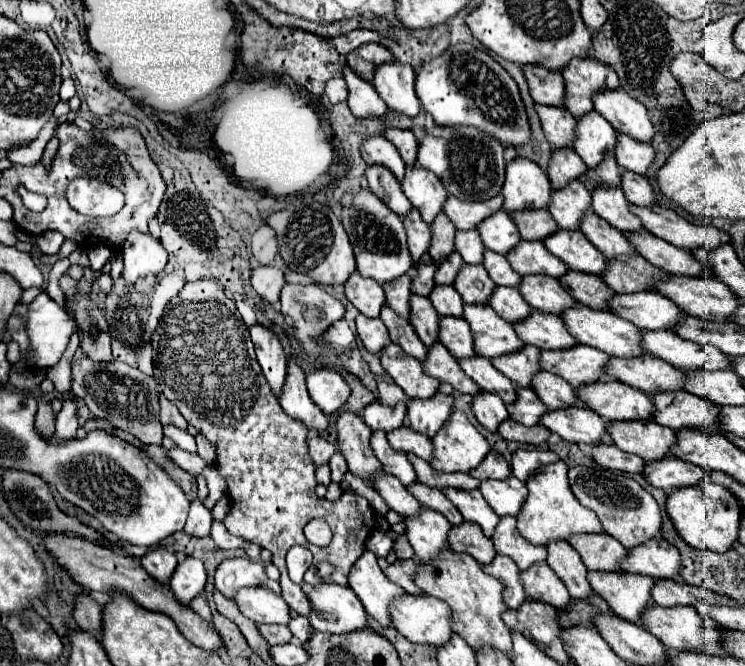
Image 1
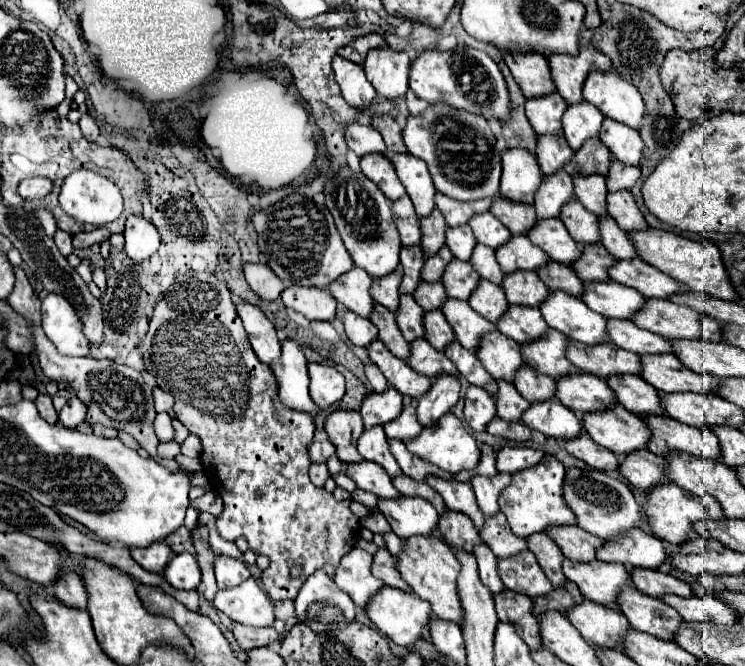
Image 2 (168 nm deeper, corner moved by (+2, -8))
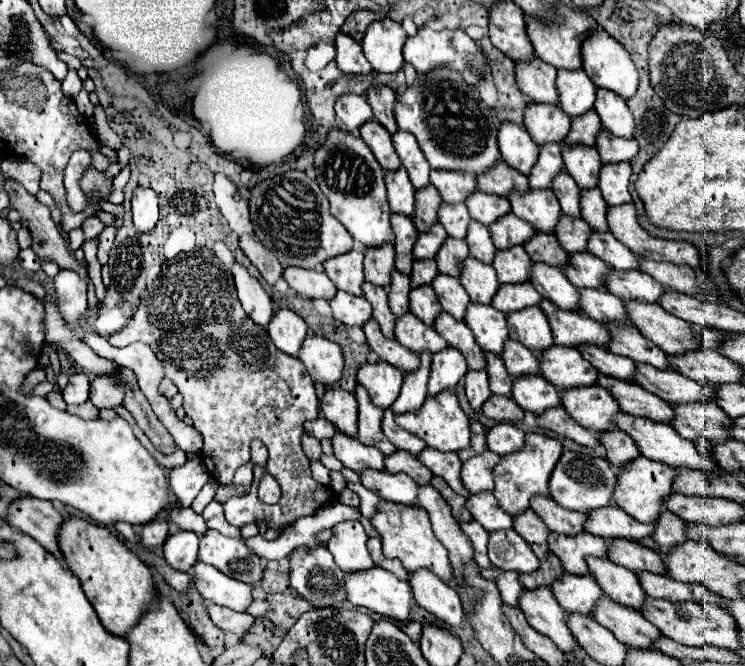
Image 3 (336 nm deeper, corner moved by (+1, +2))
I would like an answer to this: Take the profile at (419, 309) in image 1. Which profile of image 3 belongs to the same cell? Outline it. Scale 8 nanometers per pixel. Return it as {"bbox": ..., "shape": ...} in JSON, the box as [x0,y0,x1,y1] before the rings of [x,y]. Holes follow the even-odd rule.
{"bbox":[389,272,409,316],"shape":[[[393,272],[393,280],[389,286],[389,306],[395,316],[405,316],[409,312],[409,276],[401,276],[399,272]]]}

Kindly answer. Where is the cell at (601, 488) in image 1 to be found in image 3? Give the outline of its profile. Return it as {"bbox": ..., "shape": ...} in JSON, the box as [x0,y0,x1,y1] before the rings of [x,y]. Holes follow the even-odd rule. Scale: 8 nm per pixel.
{"bbox":[549,450,617,514],"shape":[[[565,450],[549,480],[551,498],[563,508],[573,512],[583,512],[583,514],[589,514],[591,510],[597,510],[597,508],[613,506],[615,488],[617,488],[617,474],[611,470],[611,464],[605,458],[593,456],[587,452]]]}

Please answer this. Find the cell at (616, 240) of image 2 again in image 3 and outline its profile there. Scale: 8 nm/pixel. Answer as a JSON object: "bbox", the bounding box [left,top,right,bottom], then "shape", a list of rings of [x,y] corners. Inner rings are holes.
{"bbox":[581,188,609,232],"shape":[[[595,188],[593,192],[581,192],[581,214],[583,214],[583,220],[595,232],[609,232],[607,204],[605,204],[599,188]]]}

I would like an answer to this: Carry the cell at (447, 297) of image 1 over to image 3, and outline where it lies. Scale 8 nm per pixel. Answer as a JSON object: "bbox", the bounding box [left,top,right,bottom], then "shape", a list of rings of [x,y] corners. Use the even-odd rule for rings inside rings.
{"bbox":[411,260,439,288],"shape":[[[415,260],[413,272],[411,272],[411,284],[413,284],[413,288],[431,284],[437,274],[439,272],[437,272],[435,260]]]}

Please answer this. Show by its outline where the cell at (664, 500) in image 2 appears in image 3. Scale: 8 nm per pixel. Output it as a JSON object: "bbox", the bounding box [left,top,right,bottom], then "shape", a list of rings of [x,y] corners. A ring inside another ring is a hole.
{"bbox":[615,456,677,524],"shape":[[[639,456],[637,460],[633,460],[633,464],[627,464],[625,470],[617,476],[619,482],[615,504],[643,524],[657,524],[663,512],[663,502],[673,494],[675,478],[677,478],[675,468],[669,468],[667,464],[653,464],[651,460],[645,460],[645,456]]]}

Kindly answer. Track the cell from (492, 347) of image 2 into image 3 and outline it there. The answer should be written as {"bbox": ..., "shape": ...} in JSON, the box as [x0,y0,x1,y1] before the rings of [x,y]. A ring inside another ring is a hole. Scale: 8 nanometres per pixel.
{"bbox":[465,304,509,356],"shape":[[[469,304],[469,312],[465,314],[465,324],[471,328],[477,344],[495,356],[503,354],[505,340],[509,338],[505,314],[497,312],[493,306]]]}

